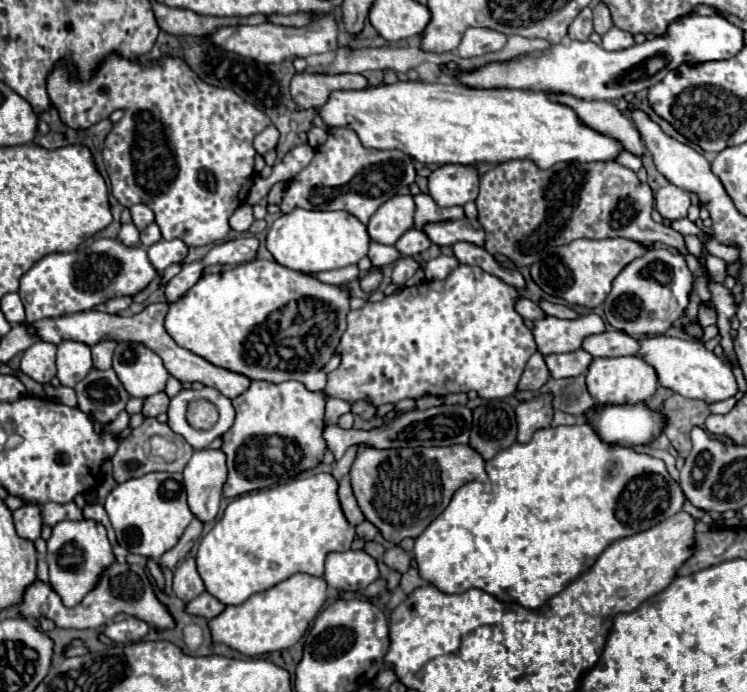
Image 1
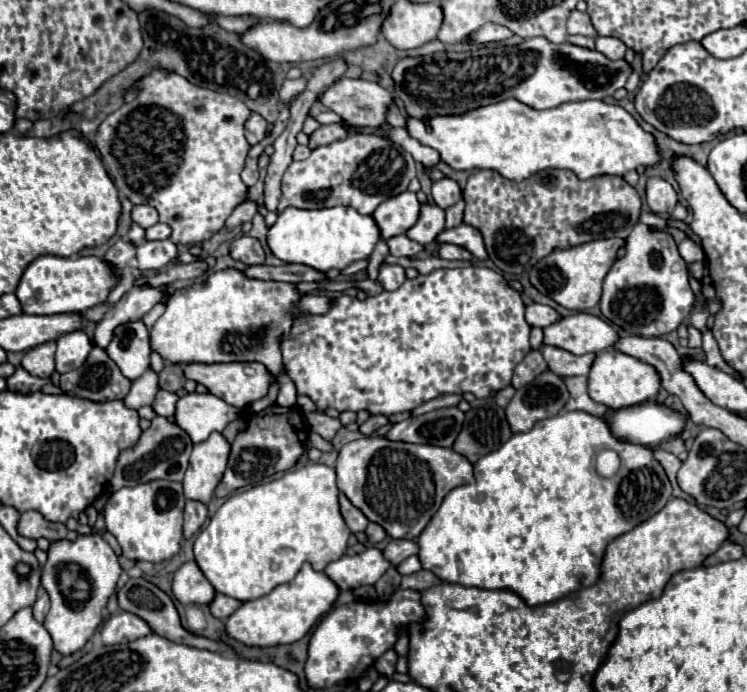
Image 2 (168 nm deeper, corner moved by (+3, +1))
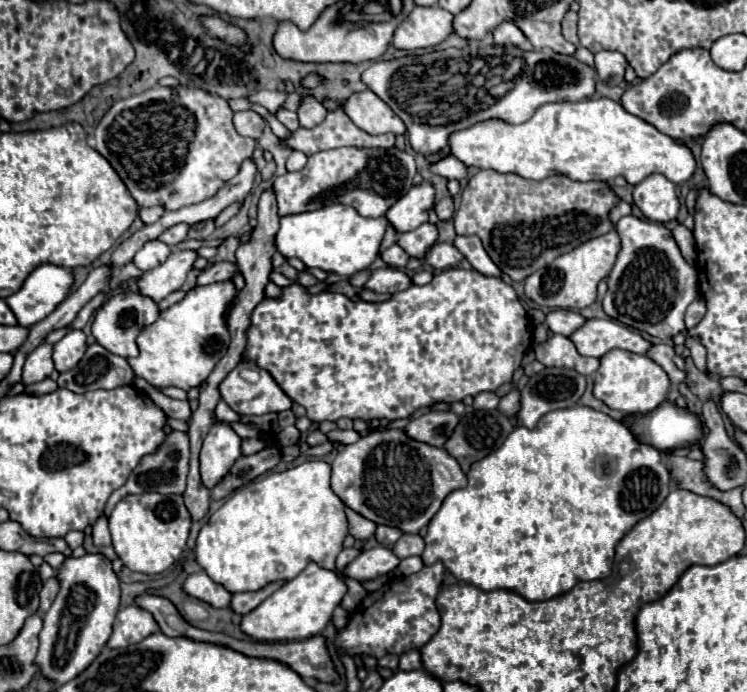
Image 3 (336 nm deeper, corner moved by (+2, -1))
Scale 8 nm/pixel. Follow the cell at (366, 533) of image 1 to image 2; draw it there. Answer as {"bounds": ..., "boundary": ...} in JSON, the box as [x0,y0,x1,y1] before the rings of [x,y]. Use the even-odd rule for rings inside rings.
{"bounds":[366,522,386,544],"boundary":[[[370,522],[370,524],[368,524],[368,528],[366,528],[366,538],[368,538],[372,544],[376,544],[376,542],[380,542],[380,540],[384,540],[384,538],[386,538],[386,532],[384,532],[384,528],[382,528],[382,526],[378,526],[378,524]]]}

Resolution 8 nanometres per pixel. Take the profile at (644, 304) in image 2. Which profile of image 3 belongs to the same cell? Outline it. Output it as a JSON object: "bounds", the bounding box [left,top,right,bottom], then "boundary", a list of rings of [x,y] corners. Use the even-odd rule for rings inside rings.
{"bounds":[603,216,699,338],"boundary":[[[625,216],[617,222],[617,232],[621,236],[621,252],[609,274],[609,290],[603,298],[605,314],[653,338],[673,338],[685,330],[685,310],[699,296],[695,268],[685,262],[671,230],[663,224]]]}

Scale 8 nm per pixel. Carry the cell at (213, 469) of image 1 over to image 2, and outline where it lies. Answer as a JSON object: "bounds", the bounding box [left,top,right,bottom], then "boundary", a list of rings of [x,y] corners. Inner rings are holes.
{"bounds":[182,432,230,504],"boundary":[[[212,432],[208,440],[196,444],[182,482],[184,496],[208,504],[214,496],[214,488],[222,480],[228,456],[230,442],[220,432]]]}

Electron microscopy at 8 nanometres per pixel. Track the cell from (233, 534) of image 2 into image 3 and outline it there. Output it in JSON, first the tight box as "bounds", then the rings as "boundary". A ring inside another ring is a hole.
{"bounds":[195,460,347,594],"boundary":[[[313,460],[285,472],[260,476],[235,490],[201,528],[195,546],[197,564],[209,574],[211,580],[223,584],[231,594],[257,592],[271,582],[293,580],[309,562],[317,562],[321,568],[335,572],[335,558],[341,552],[347,536],[347,518],[343,512],[345,504],[337,494],[333,494],[329,478],[331,466],[323,460]]]}

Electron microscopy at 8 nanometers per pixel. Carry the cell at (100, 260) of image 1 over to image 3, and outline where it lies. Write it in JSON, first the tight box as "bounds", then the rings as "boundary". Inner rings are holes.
{"bounds":[5,264,73,326],"boundary":[[[41,264],[27,276],[21,290],[11,294],[5,302],[21,326],[33,326],[45,320],[69,296],[73,284],[73,270],[55,264]]]}

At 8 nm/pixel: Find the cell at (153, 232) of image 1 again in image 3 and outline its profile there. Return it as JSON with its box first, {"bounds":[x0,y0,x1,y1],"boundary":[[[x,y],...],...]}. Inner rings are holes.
{"bounds":[159,224,189,246],"boundary":[[[175,224],[175,226],[167,228],[167,232],[163,232],[159,236],[159,240],[165,242],[165,244],[169,244],[169,246],[177,246],[179,242],[183,242],[187,238],[187,232],[189,232],[187,224]]]}

